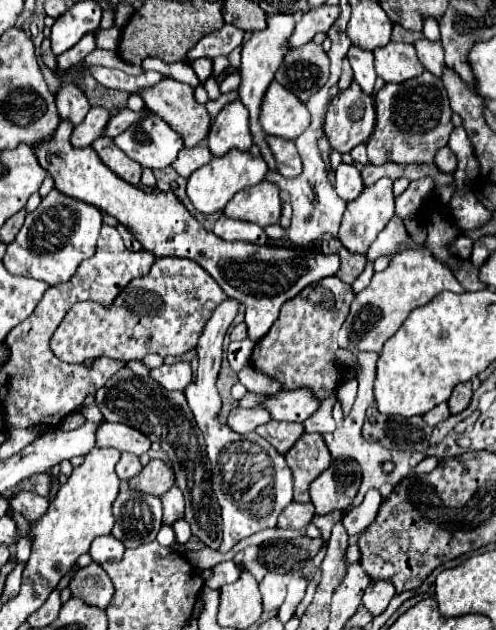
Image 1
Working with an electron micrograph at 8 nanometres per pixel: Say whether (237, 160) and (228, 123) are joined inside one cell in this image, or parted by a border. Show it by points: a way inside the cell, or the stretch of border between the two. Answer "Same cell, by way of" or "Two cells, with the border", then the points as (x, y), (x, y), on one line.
Two cells, with the border (213, 156), (223, 157), (224, 155), (227, 155), (230, 151), (233, 150), (248, 152)

